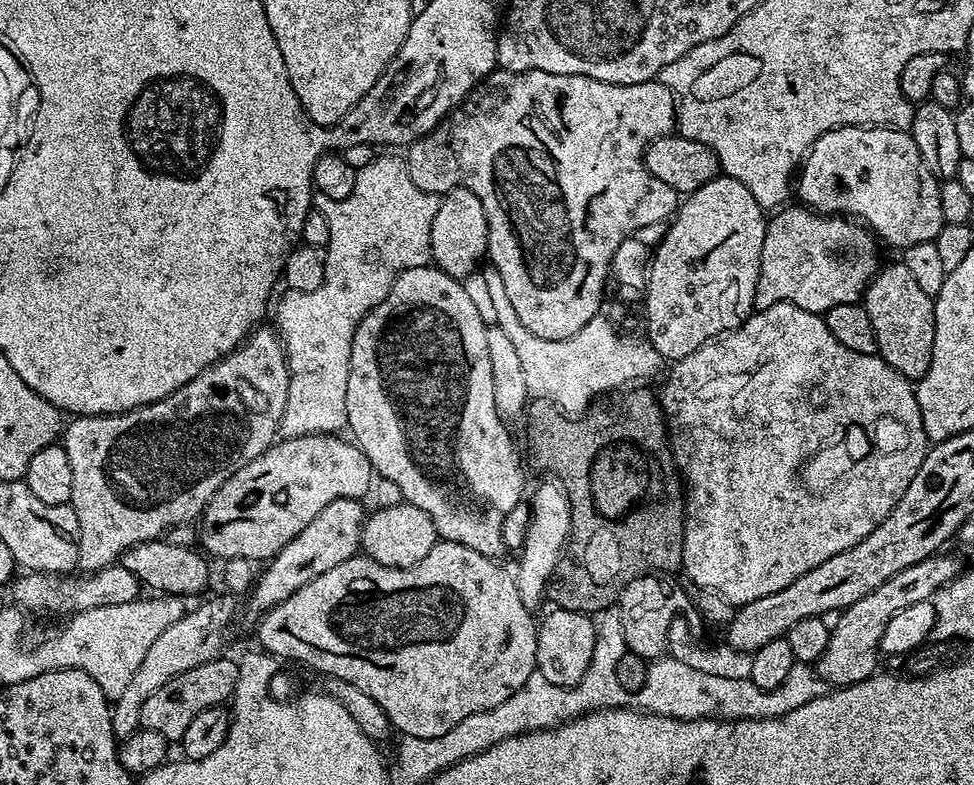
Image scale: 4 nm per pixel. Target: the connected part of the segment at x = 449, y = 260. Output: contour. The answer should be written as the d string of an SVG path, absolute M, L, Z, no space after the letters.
M455 188L440 196L438 214L434 214L433 225L430 226L430 250L431 263L455 280L463 281L465 276L481 267L488 254L488 227L486 210L482 210L478 194L465 188Z

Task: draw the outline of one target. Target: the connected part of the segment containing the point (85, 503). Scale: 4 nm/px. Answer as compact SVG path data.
M260 326L252 335L228 356L223 356L216 364L210 365L198 378L186 382L174 394L170 394L164 400L153 404L144 404L141 408L135 408L129 412L119 412L113 416L76 416L67 421L62 432L62 446L66 450L66 458L70 458L70 470L74 481L74 490L70 501L74 514L78 514L78 530L80 531L80 562L79 567L85 573L100 572L117 563L123 557L127 548L138 546L142 542L161 539L166 532L180 523L193 523L197 518L203 517L204 508L214 498L218 486L230 478L230 474L238 474L246 462L254 462L267 448L271 448L277 439L280 430L282 410L286 406L286 394L288 393L288 359L284 353L284 341L280 339L280 333L275 327L264 328Z

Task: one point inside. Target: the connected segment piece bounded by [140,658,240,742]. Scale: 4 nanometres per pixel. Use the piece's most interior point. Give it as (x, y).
(169, 711)

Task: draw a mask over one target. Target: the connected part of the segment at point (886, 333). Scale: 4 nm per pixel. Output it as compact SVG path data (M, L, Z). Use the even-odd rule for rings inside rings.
M903 262L887 264L868 283L862 303L878 338L878 355L915 382L926 374L934 350L934 300L917 285Z

